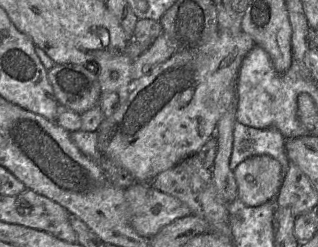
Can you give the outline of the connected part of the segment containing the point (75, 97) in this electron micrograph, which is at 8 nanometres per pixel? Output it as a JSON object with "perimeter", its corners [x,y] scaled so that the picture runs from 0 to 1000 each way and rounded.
{"perimeter":[[[173,259],[151,320],[186,421],[239,457],[311,421],[318,356],[299,263]]]}

